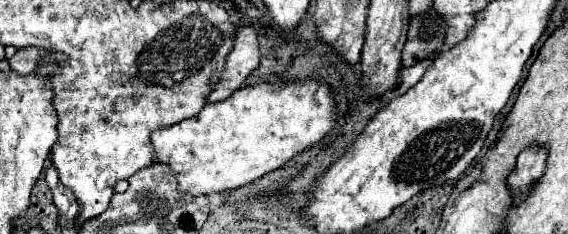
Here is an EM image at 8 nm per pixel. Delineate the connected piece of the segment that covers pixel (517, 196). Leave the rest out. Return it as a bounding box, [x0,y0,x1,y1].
[508,144,548,206]

